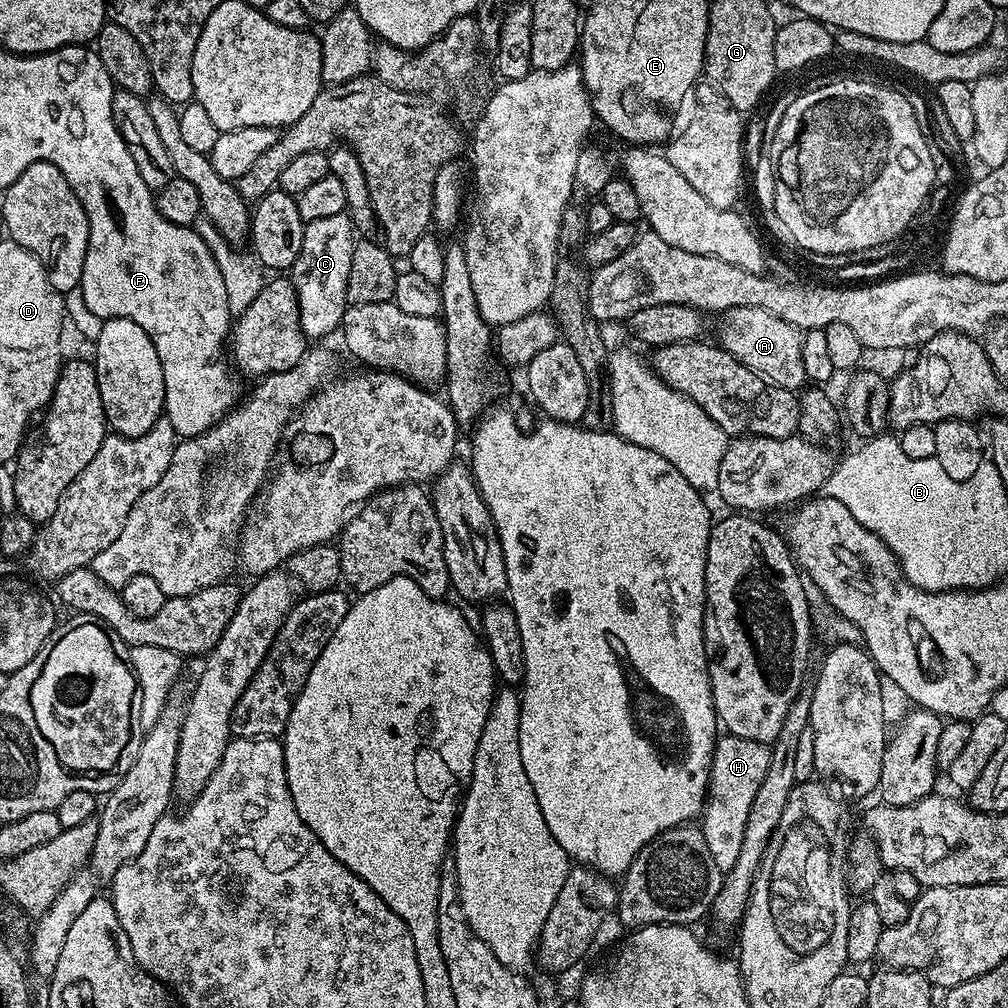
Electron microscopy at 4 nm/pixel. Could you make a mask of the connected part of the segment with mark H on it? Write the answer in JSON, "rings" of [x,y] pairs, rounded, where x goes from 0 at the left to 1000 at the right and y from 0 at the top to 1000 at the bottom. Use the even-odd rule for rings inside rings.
{"rings":[[[715,729],[710,735],[706,749],[706,767],[702,777],[702,793],[698,795],[696,807],[696,824],[700,831],[700,840],[708,847],[708,856],[714,865],[728,863],[732,847],[736,844],[736,831],[740,828],[740,812],[744,808],[744,799],[752,789],[752,780],[764,764],[765,741],[744,732]]]}

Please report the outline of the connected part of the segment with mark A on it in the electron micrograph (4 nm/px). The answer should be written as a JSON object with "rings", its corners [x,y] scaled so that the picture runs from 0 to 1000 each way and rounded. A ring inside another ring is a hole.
{"rings":[[[723,306],[713,314],[714,344],[720,346],[736,363],[748,367],[757,377],[763,377],[768,383],[778,385],[781,389],[790,389],[797,386],[800,381],[800,366],[796,361],[796,329],[784,319],[772,315],[760,306]]]}

